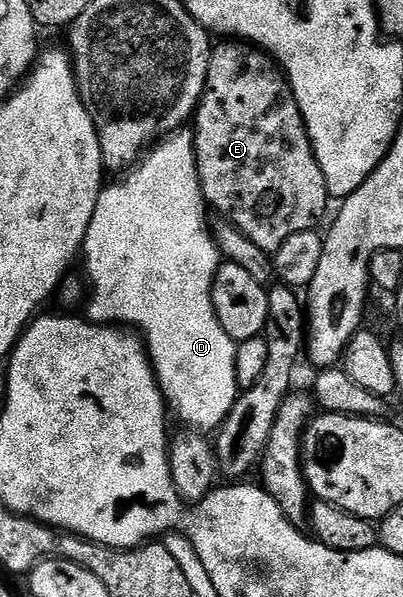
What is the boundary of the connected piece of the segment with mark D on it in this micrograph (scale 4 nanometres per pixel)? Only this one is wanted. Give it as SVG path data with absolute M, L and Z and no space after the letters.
M179 129L173 135L154 144L141 156L140 162L131 167L121 176L119 183L103 186L100 197L96 201L96 213L92 213L92 225L88 225L86 239L82 243L81 258L86 258L86 275L88 280L88 298L85 300L85 314L89 322L103 325L125 325L140 333L150 353L150 365L154 369L154 376L158 379L158 387L162 391L162 397L166 400L167 408L178 414L178 419L190 429L197 429L202 433L210 433L221 428L222 422L228 417L228 413L234 408L238 400L240 388L236 381L236 343L224 333L220 321L216 317L216 309L212 305L212 285L220 266L218 246L214 243L211 228L206 227L206 215L208 216L208 204L202 198L202 186L198 180L198 166L194 156L194 137L189 130Z

